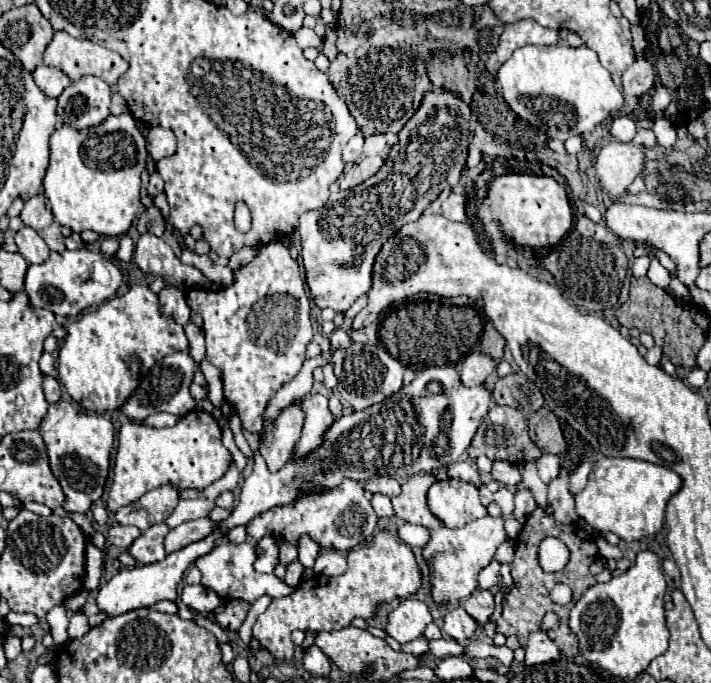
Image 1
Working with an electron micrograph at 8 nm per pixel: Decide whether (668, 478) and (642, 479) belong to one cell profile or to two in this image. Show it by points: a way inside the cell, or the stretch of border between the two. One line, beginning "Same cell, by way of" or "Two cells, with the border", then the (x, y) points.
Same cell, by way of (664, 490)

